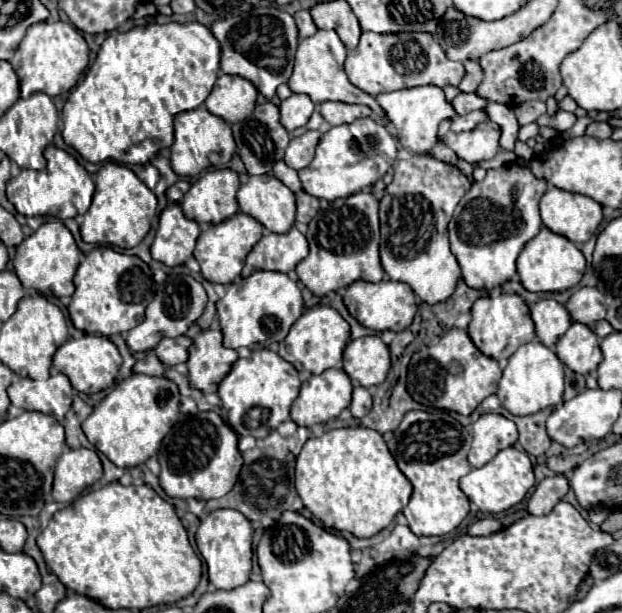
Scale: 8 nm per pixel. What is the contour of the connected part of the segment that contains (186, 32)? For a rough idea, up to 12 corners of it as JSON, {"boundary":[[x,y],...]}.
{"boundary":[[211,29],[113,31],[71,91],[83,159],[149,163],[219,77]]}

